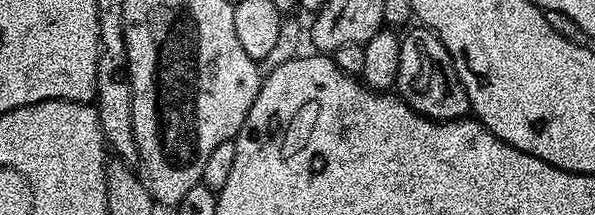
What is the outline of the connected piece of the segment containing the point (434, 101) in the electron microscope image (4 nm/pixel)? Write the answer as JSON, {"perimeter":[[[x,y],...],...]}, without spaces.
{"perimeter":[[[409,28],[409,33],[405,32],[400,39],[395,92],[415,113],[421,113],[432,121],[459,121],[467,118],[470,106],[466,87],[462,87],[458,79],[450,51],[446,51],[442,39],[438,39],[433,29],[415,28]]]}

